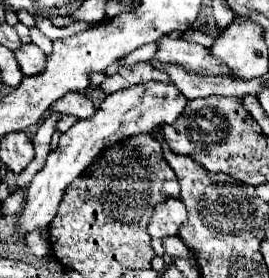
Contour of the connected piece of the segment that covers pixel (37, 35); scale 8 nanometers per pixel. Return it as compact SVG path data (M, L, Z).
M33 27L31 29L31 39L33 39L33 43L45 53L45 55L49 55L51 51L53 51L53 45L51 45L51 39L47 37L47 35L43 35L37 27Z

